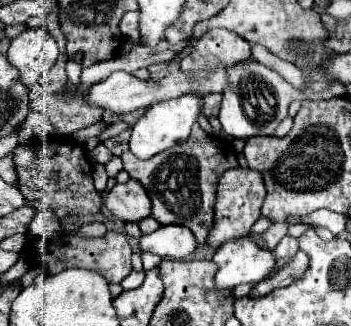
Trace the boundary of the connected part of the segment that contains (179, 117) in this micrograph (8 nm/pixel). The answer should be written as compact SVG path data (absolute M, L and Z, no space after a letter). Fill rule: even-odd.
M185 94L183 98L177 98L177 100L171 100L171 102L155 104L133 126L129 148L137 158L145 160L145 158L151 158L151 156L159 154L159 152L165 152L165 150L169 150L173 146L179 146L189 138L193 124L199 122L199 116L201 116L199 96L193 96L193 94Z

